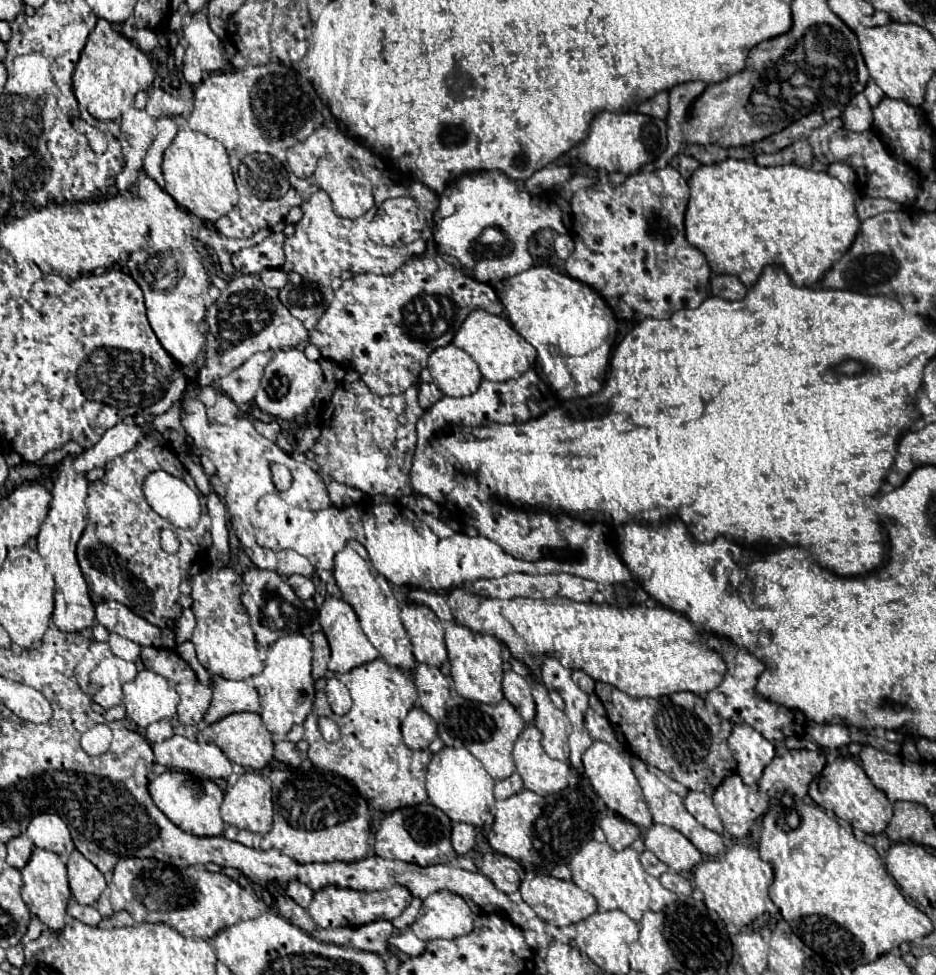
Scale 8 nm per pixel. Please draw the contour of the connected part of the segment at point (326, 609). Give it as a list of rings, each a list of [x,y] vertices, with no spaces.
[[[327,597],[325,603],[319,607],[319,623],[321,629],[329,641],[331,647],[331,661],[329,661],[329,671],[333,673],[345,673],[357,665],[363,665],[367,661],[373,661],[379,657],[379,651],[367,641],[363,635],[355,611],[339,597]]]

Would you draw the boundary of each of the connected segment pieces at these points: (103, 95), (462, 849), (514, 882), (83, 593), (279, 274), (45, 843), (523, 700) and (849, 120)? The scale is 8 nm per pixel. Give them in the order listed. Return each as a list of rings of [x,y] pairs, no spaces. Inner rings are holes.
[[[97,21],[73,73],[73,93],[79,101],[79,107],[87,109],[95,119],[115,121],[121,119],[125,109],[133,105],[133,99],[139,91],[151,89],[153,79],[155,67],[151,59],[141,53],[129,39],[113,31],[109,23]]]
[[[453,823],[451,843],[453,843],[453,849],[459,855],[469,853],[473,849],[473,845],[475,845],[475,827],[469,825],[469,823]]]
[[[499,853],[483,855],[481,873],[485,877],[489,877],[495,883],[495,887],[507,895],[515,893],[523,879],[523,867],[517,861],[513,861],[511,857],[505,857]]]
[[[65,457],[57,465],[57,477],[55,477],[55,487],[51,495],[53,495],[53,501],[49,507],[49,515],[45,517],[41,531],[37,535],[37,551],[45,559],[47,569],[55,577],[53,623],[63,631],[79,631],[95,623],[95,605],[89,597],[89,585],[85,583],[75,559],[77,541],[89,521],[87,521],[87,507],[85,507],[87,479],[73,469],[71,457]]]
[[[263,269],[259,277],[261,281],[265,281],[265,285],[273,289],[283,289],[287,285],[287,273],[283,269]]]
[[[41,813],[37,815],[29,827],[27,827],[27,837],[39,847],[39,849],[47,849],[53,853],[65,853],[67,845],[71,843],[71,835],[67,825],[51,813]]]
[[[515,671],[503,673],[503,683],[501,683],[503,695],[507,701],[521,713],[525,723],[533,723],[535,717],[535,703],[531,697],[531,685],[525,677],[519,677]]]
[[[863,95],[853,97],[853,101],[845,107],[845,113],[843,113],[843,129],[863,133],[871,129],[871,125],[873,125],[873,117],[871,117],[871,107],[867,99]]]

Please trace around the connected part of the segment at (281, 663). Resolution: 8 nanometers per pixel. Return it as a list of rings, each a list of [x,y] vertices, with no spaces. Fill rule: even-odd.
[[[301,633],[279,637],[277,641],[265,647],[265,667],[259,675],[253,677],[253,681],[261,697],[263,707],[261,719],[271,733],[285,735],[293,725],[303,723],[305,717],[311,713],[315,701],[311,665],[313,665],[313,645],[311,639],[307,639]]]

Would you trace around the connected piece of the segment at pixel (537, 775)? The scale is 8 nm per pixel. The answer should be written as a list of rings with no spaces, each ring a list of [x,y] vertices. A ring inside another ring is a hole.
[[[527,725],[513,745],[513,761],[525,787],[537,795],[545,795],[563,789],[573,771],[569,763],[551,759],[541,749],[539,739],[539,729],[535,725]]]

